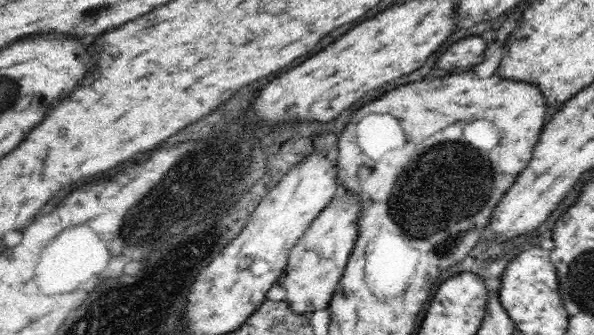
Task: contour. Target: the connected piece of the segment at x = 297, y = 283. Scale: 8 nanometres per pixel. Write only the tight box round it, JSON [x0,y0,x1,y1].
[277,191,361,315]

